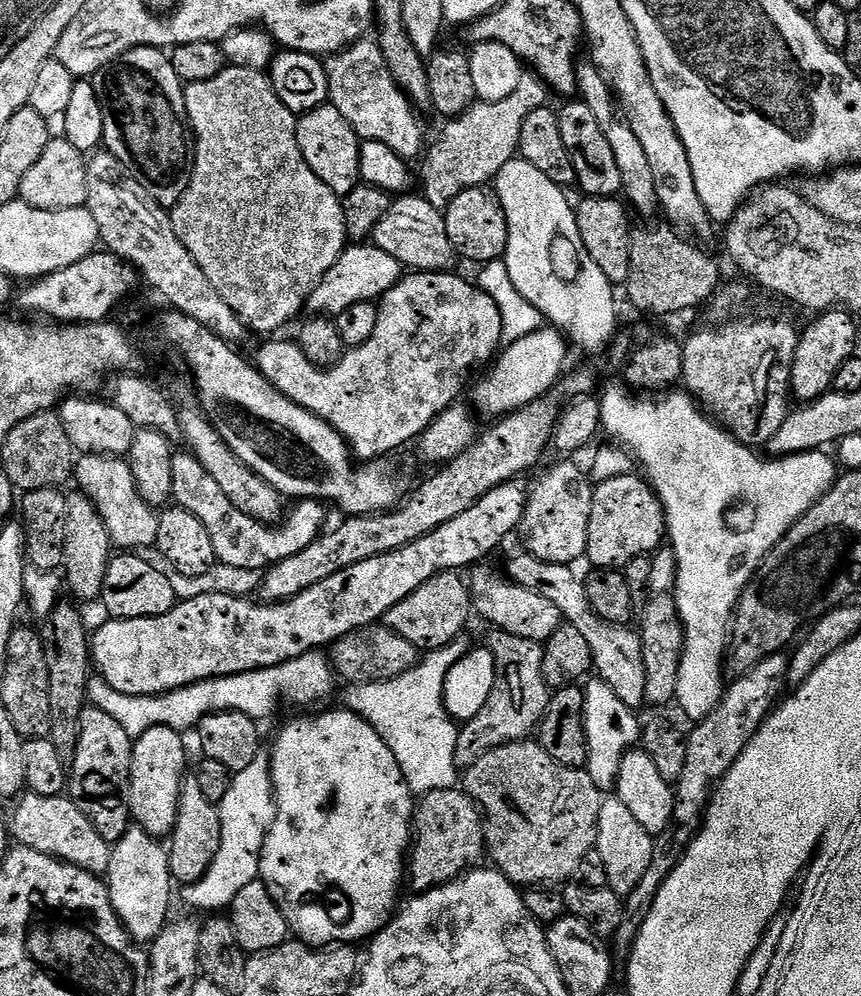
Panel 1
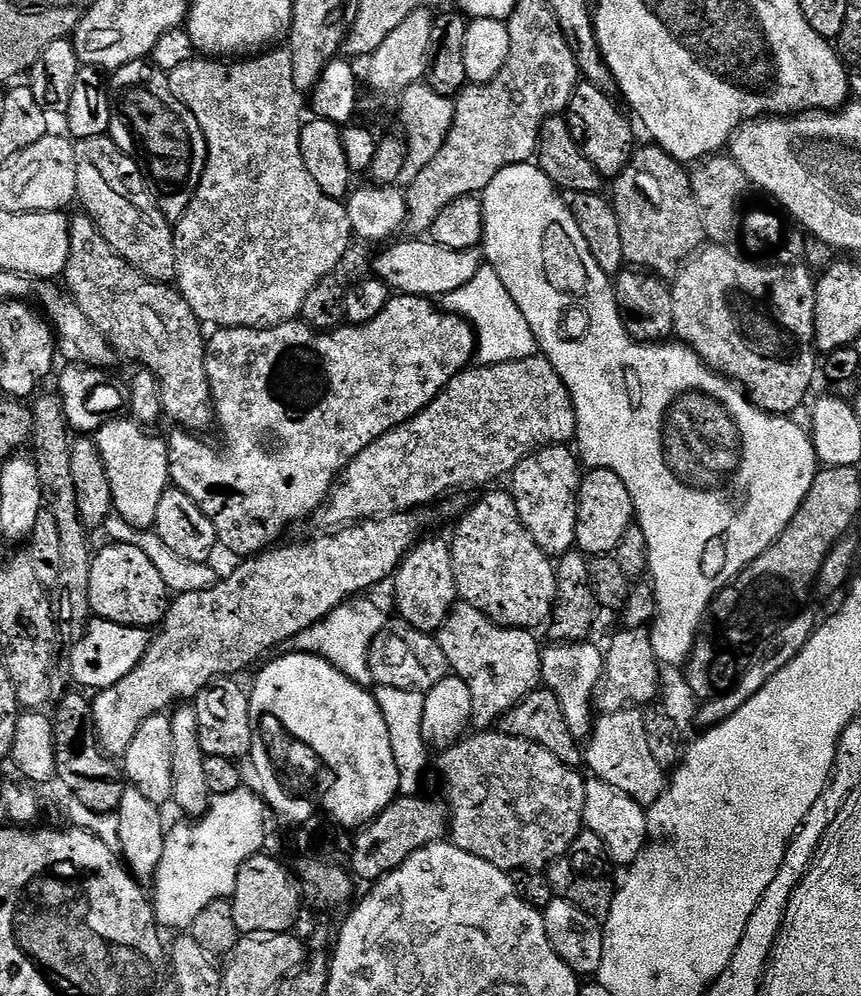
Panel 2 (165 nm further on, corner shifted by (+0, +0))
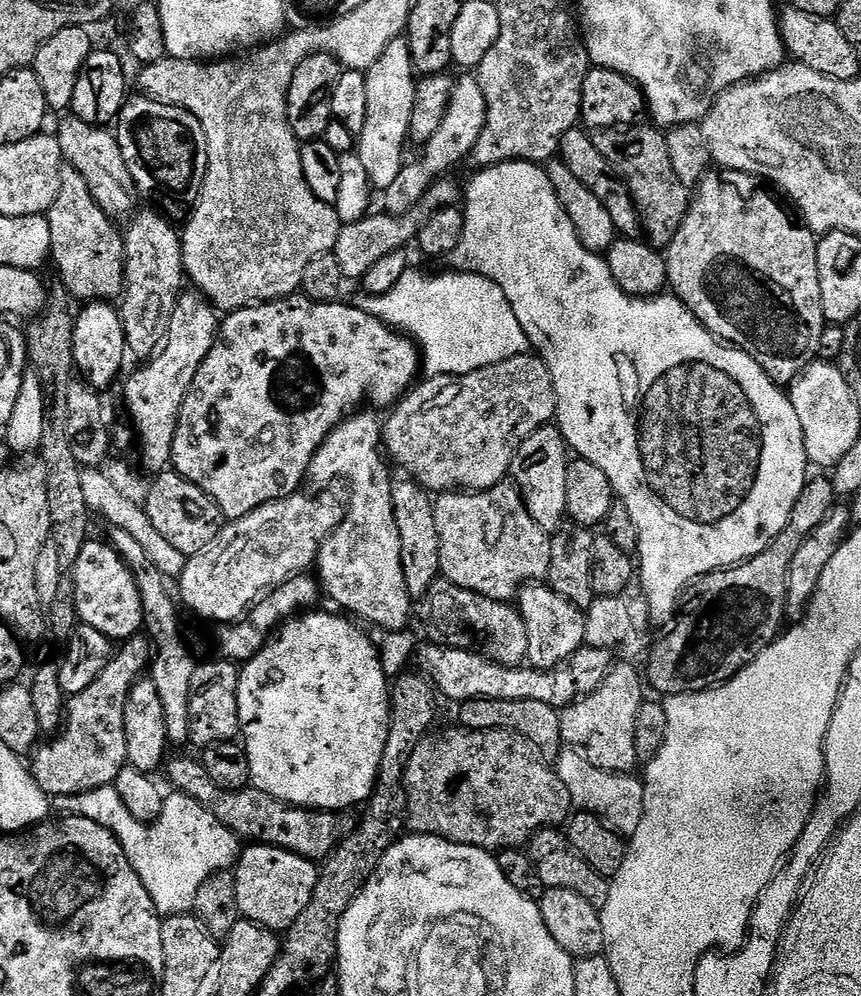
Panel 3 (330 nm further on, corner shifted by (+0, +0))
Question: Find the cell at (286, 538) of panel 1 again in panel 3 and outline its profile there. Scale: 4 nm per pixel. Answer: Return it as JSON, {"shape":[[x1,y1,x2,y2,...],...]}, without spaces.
{"shape":[[293,294,284,297,283,300,270,300,267,304,240,308,237,312,227,313,223,317,210,354,206,354,202,366,198,366,198,374,194,374,194,382,186,394,180,411,180,421,176,427,171,467,191,484,197,484,217,504,229,521,240,520,246,514,258,510,263,504,297,495,301,491,300,483,309,475,316,452,349,413,360,406,355,404,360,404,367,396,372,396,376,404,395,405,417,383,416,375,421,375,421,372,422,353,409,337,351,303,348,305,348,302,317,302,303,294]]}

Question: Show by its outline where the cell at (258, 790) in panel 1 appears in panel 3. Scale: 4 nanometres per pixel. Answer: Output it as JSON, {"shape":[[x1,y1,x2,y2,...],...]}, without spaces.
{"shape":[[113,785,84,792,78,797,71,797,68,804,71,804,73,807,71,809,76,811,77,815,90,818,91,821,98,822,115,834,125,852,125,857,130,860,130,866,136,871,138,878,142,878,156,911,164,918,191,913,195,909,199,888,212,875,231,869,240,858,241,837,224,825,211,810,197,802,191,805,193,808,171,808,171,803,165,802,161,806,160,816,149,824,139,821,130,814]]}

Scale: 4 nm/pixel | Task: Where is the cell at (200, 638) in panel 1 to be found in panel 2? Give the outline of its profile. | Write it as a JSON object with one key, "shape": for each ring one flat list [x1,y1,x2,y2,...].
{"shape":[[92,618,87,628,75,641,72,648,72,676,79,687,84,690,99,690,114,686,114,682,122,682,126,674,130,674,140,665,150,643,150,632,146,628,131,628,118,622]]}

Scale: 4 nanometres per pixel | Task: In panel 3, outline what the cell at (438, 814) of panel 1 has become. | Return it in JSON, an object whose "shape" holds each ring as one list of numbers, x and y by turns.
{"shape":[[176,758,167,763,168,776,171,782,180,790,192,796,192,800,211,810,224,825,226,825,236,835,247,838,252,835,253,841,261,844,273,844,275,848,284,848,288,852,296,852,300,856,305,856,307,860,313,862,323,862,328,859,333,851,341,844,341,841,347,839,352,832,356,831,357,821,351,820,351,815,323,810,309,810,307,808,298,808,295,804,284,804,278,798,266,794,262,790,253,788,241,788,238,791,223,791,206,774,203,763,199,760,190,758]]}

